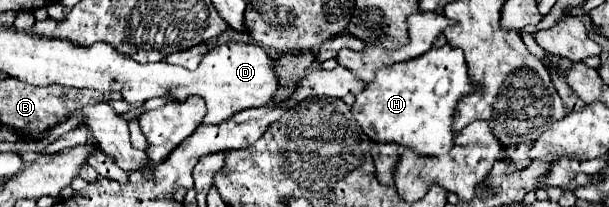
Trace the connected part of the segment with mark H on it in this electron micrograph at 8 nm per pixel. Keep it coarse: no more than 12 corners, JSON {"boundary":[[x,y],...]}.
{"boundary":[[445,45],[391,67],[355,97],[371,141],[437,157],[475,85]]}

